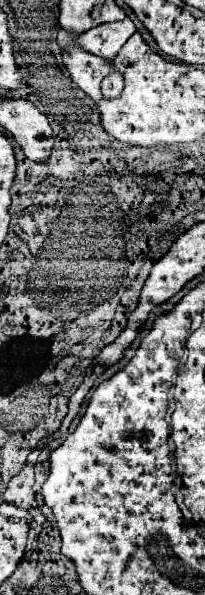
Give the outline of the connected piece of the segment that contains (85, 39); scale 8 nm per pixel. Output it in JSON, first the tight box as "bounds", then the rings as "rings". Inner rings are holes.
{"bounds":[58,18,136,60],"rings":[[[126,18],[122,22],[114,22],[114,24],[100,24],[90,30],[84,30],[80,34],[60,28],[58,30],[58,46],[60,48],[80,46],[94,56],[112,60],[134,32],[136,32],[136,28],[130,18]]]}

